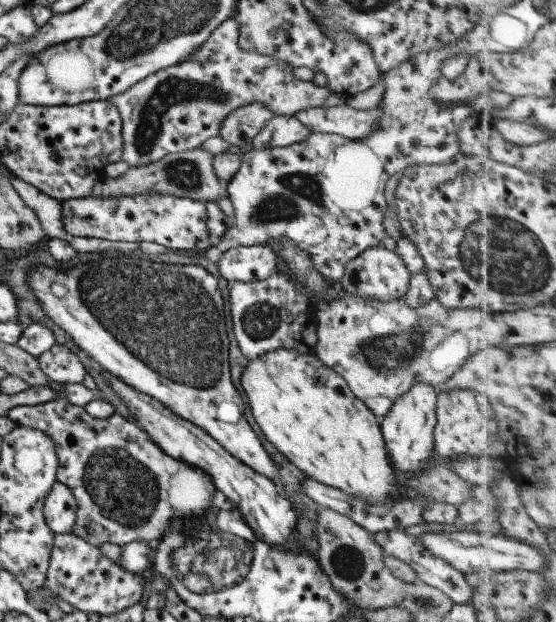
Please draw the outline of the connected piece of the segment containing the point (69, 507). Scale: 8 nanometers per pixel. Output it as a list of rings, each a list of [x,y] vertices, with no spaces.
[[[55,482],[44,497],[42,514],[47,527],[54,534],[72,533],[75,521],[76,501],[69,488]]]

